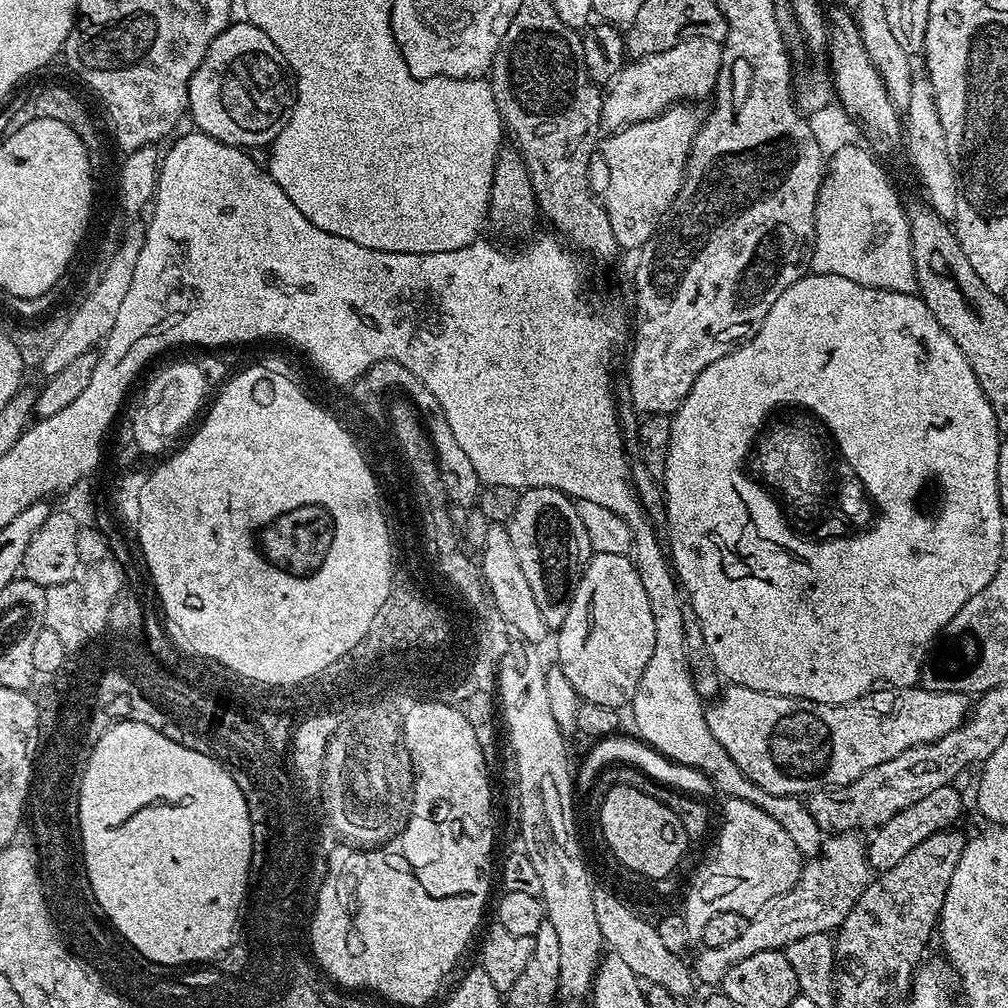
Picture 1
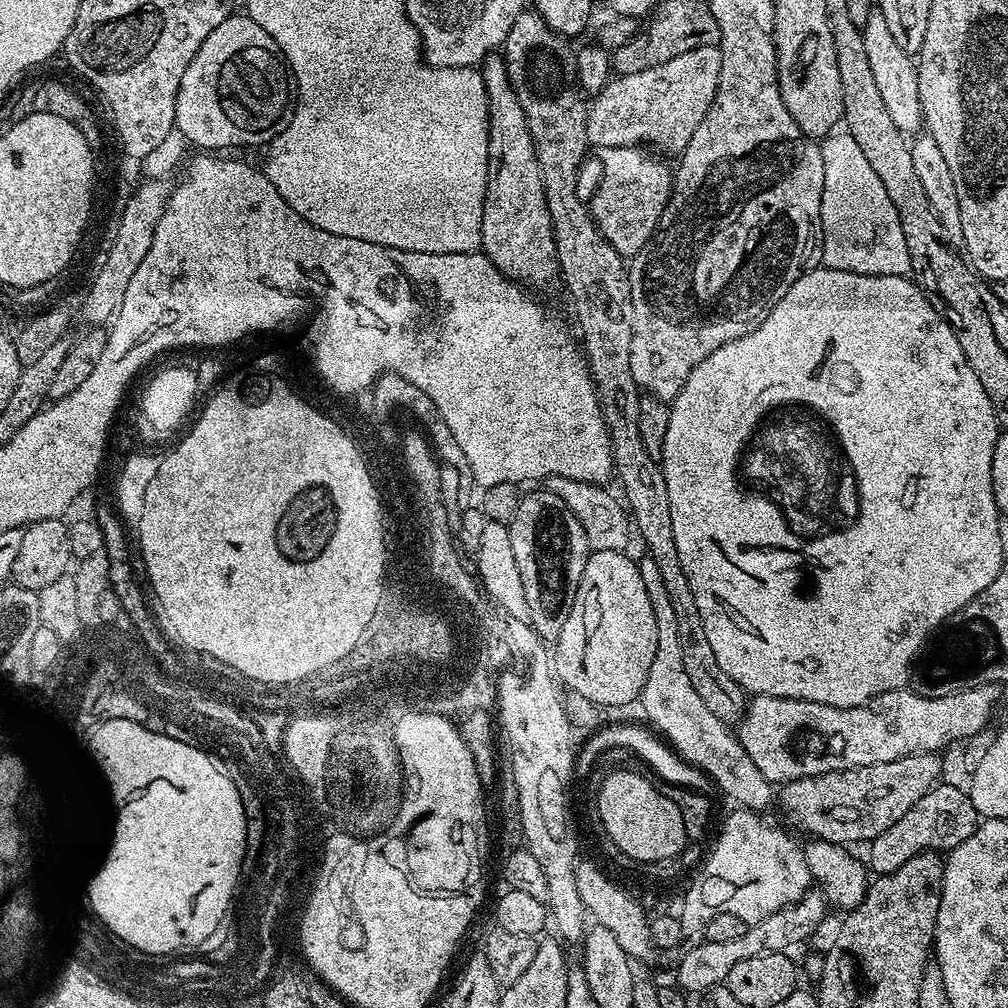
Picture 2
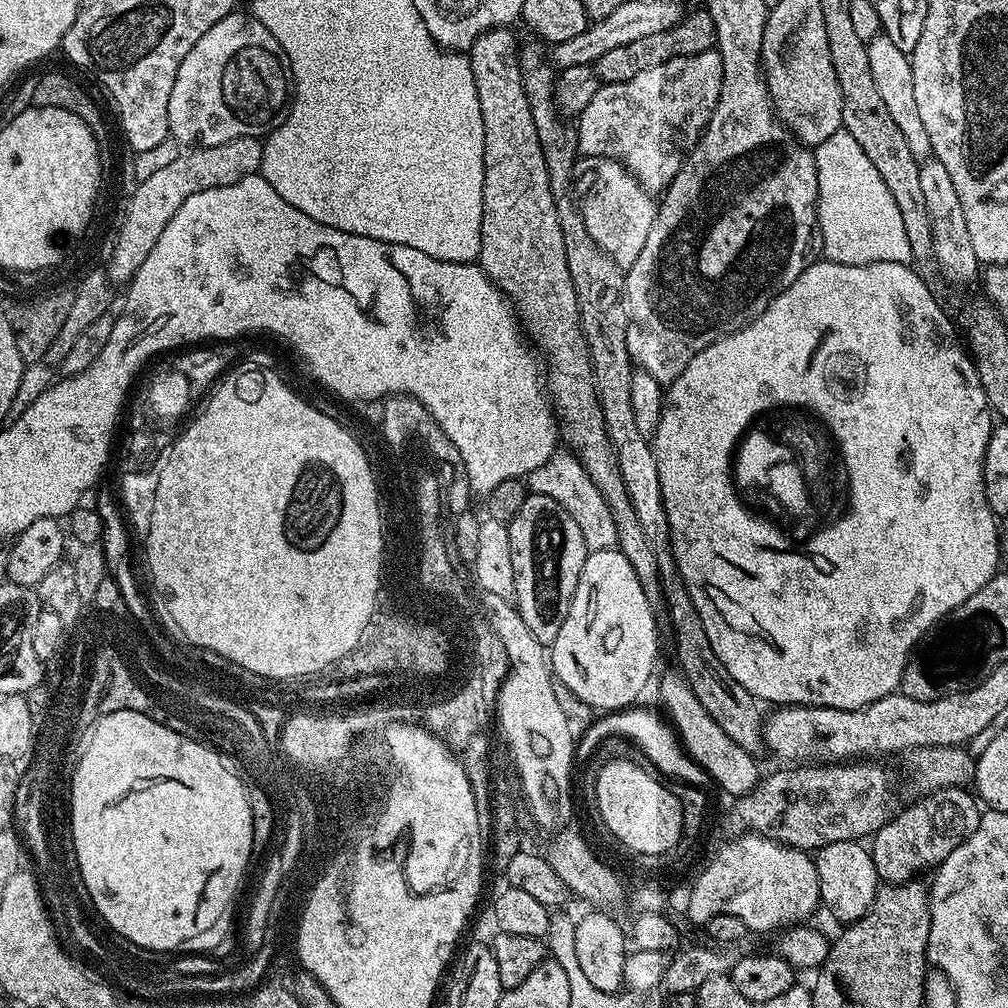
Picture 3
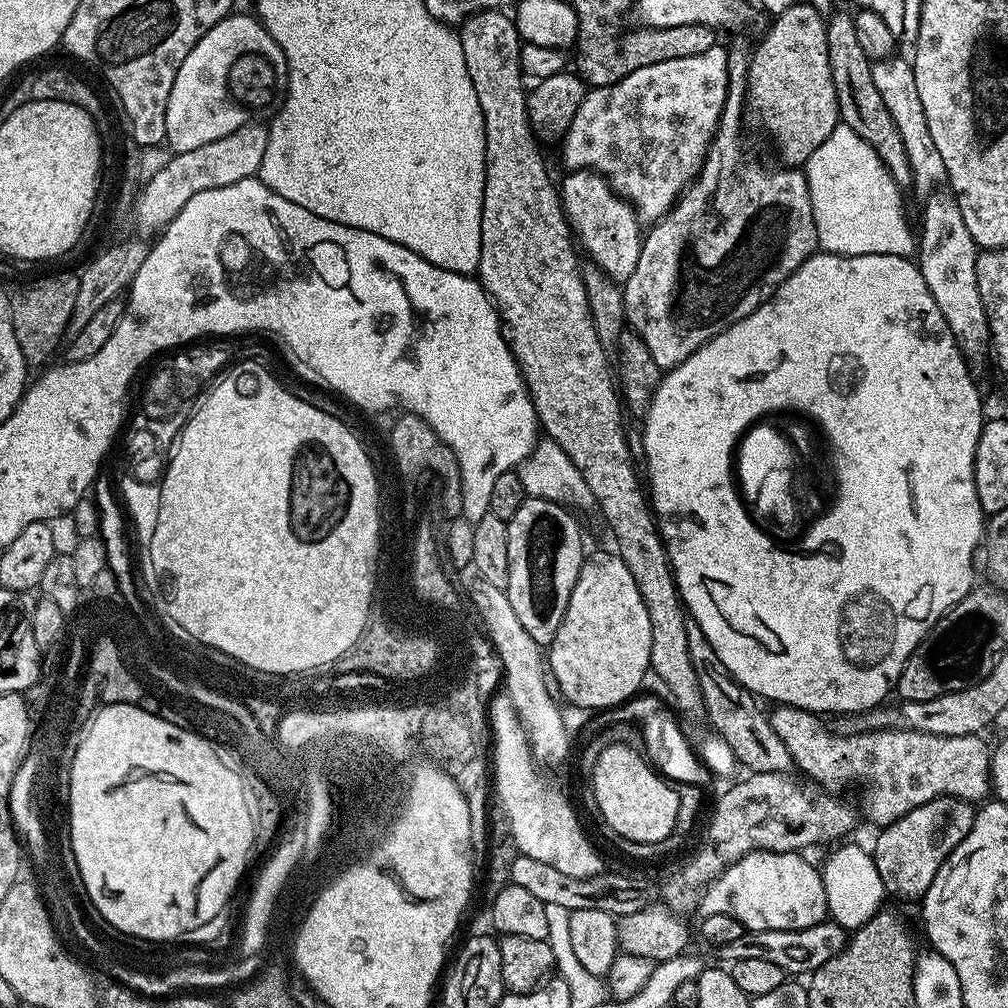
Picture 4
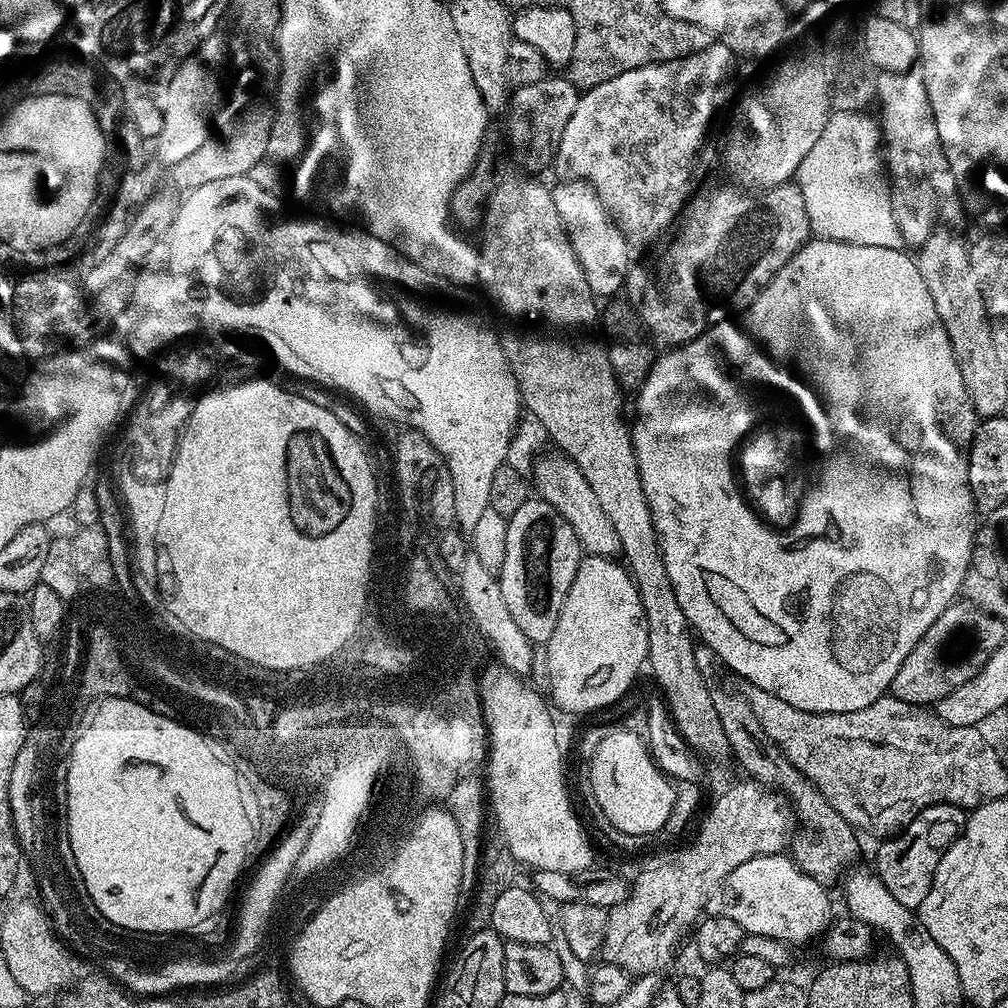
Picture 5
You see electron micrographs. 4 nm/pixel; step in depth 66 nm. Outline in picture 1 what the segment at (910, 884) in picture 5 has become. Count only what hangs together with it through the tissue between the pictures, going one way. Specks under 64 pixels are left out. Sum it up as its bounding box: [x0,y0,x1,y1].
[866,786,964,873]

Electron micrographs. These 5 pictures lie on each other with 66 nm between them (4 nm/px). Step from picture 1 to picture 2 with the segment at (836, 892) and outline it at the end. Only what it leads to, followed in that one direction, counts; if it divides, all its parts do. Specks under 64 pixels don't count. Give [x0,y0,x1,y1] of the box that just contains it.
[675,890,826,994]

